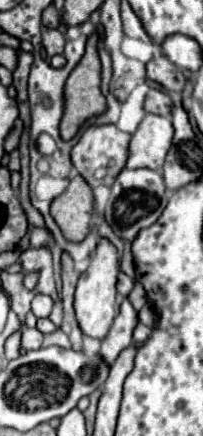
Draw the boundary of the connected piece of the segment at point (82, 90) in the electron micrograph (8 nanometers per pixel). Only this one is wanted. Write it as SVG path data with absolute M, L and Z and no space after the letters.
M92 35L88 37L88 43L86 43L86 53L84 57L80 59L80 63L72 69L66 85L64 85L64 97L66 97L66 105L64 105L64 117L60 121L60 137L64 141L70 141L78 129L82 127L82 123L98 113L104 111L106 107L106 101L100 93L100 57L98 57L98 51L96 51L96 41L98 41L98 35Z

